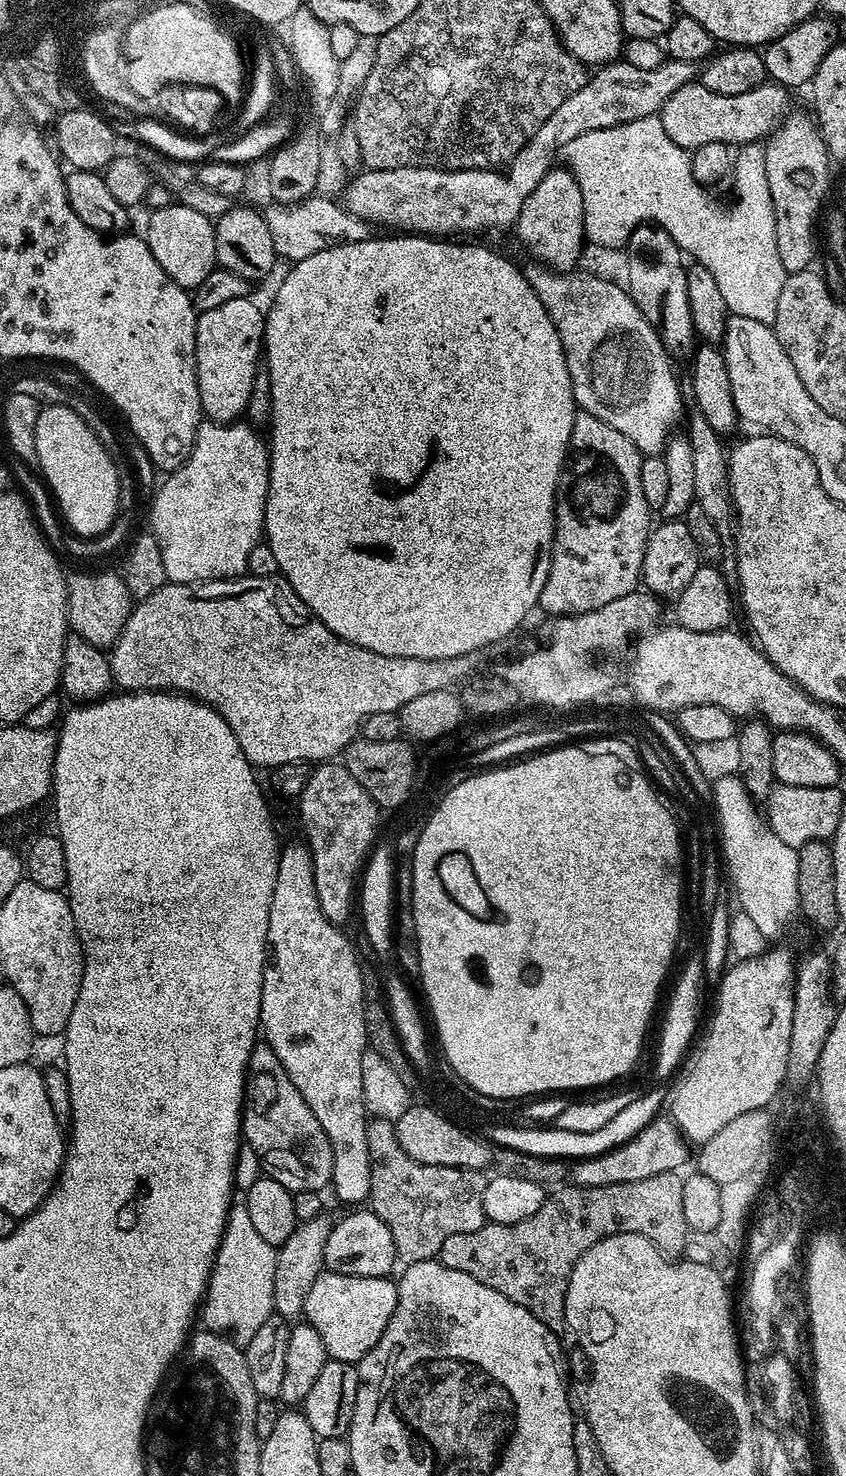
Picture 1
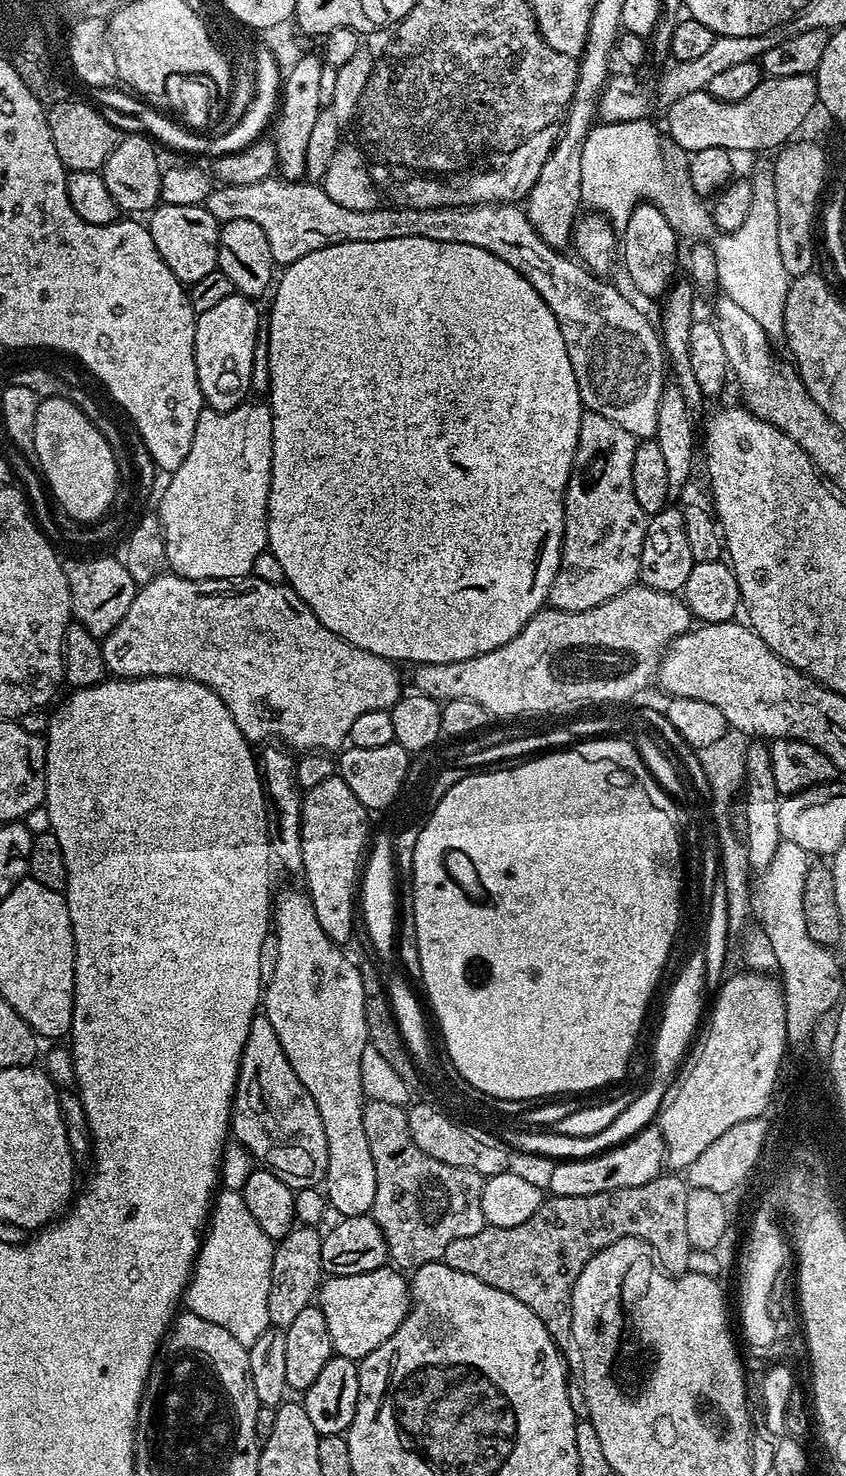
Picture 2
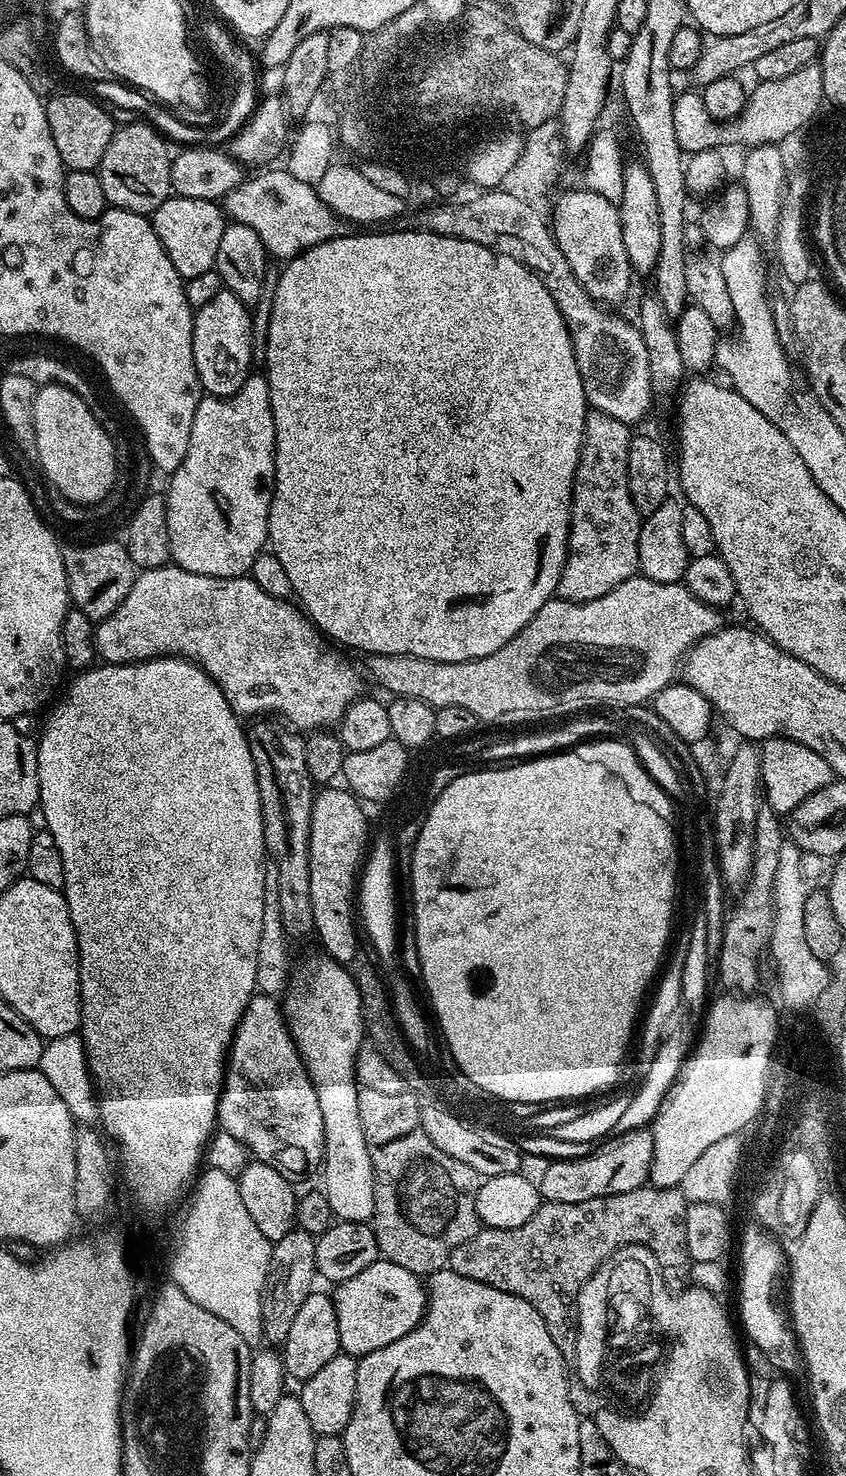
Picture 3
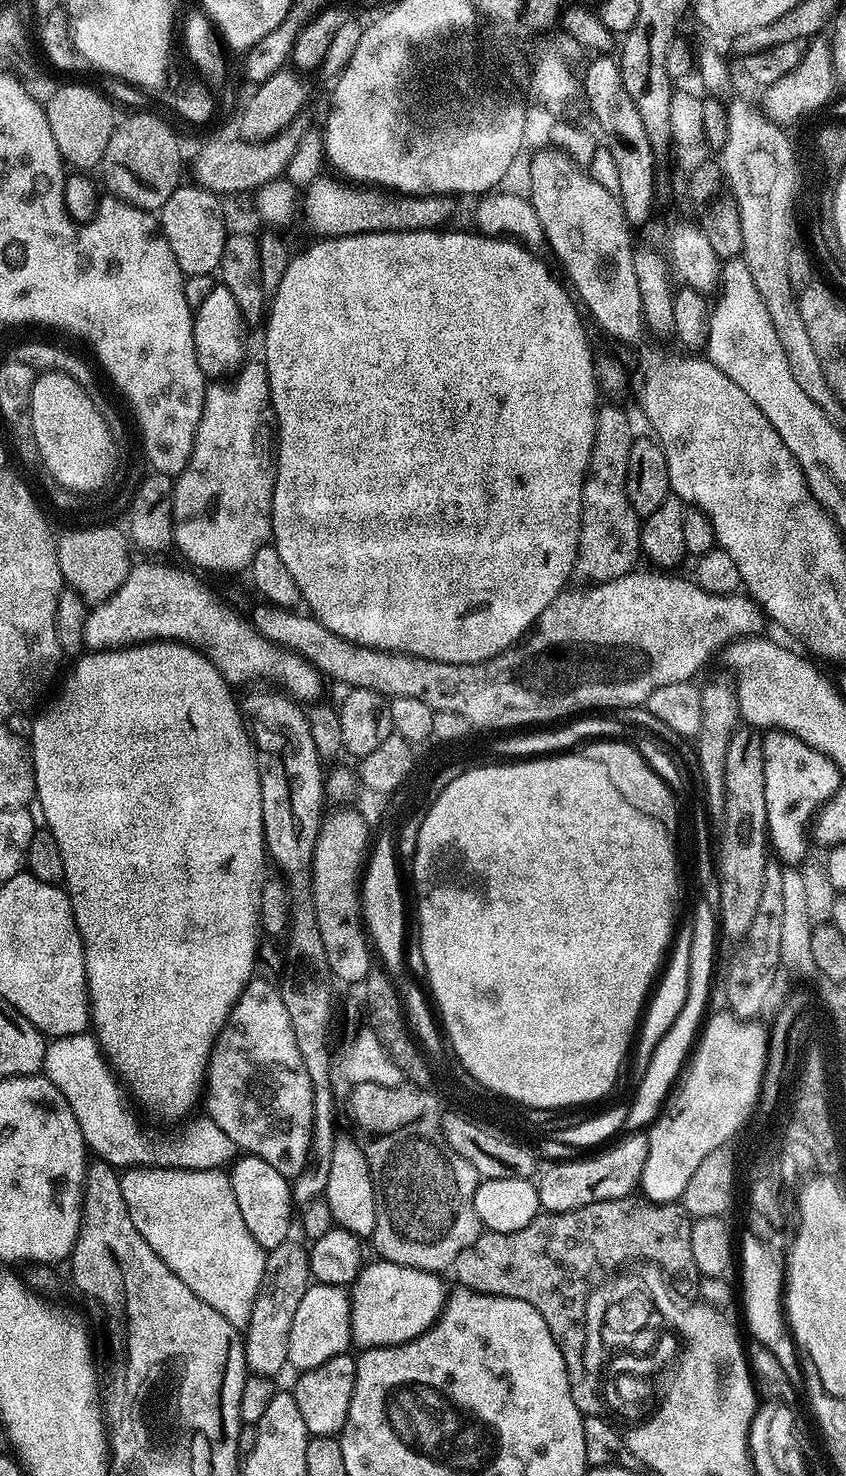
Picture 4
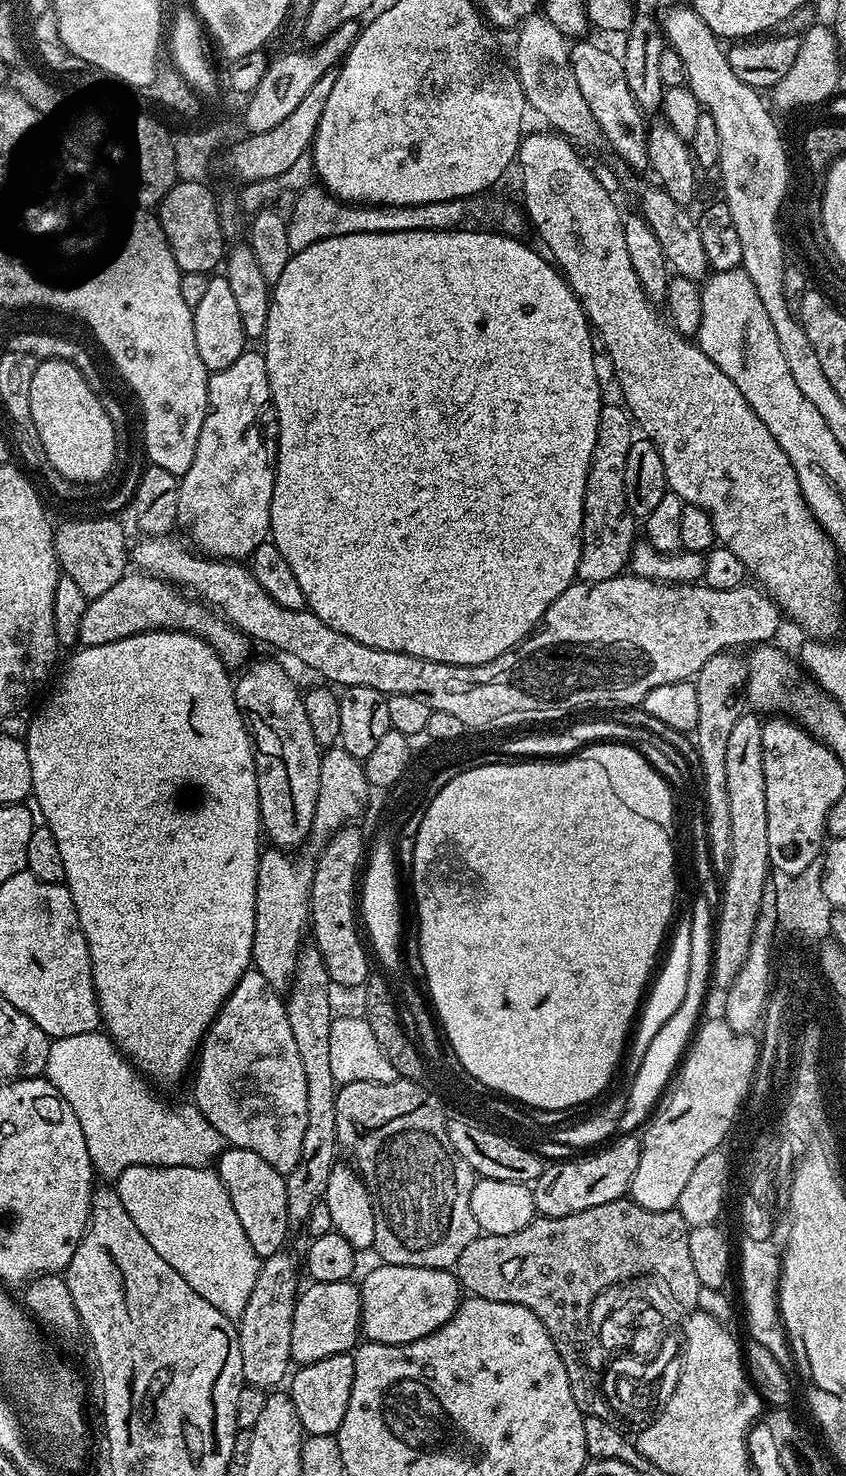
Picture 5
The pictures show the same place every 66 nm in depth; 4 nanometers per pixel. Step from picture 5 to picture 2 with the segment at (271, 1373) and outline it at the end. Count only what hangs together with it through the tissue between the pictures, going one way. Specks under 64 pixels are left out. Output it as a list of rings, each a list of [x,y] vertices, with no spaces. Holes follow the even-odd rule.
[[[296,1226],[285,1234],[276,1244],[274,1250],[274,1262],[270,1266],[270,1325],[281,1330],[287,1330],[290,1322],[302,1310],[306,1310],[317,1299],[322,1283],[322,1236],[315,1227]]]

